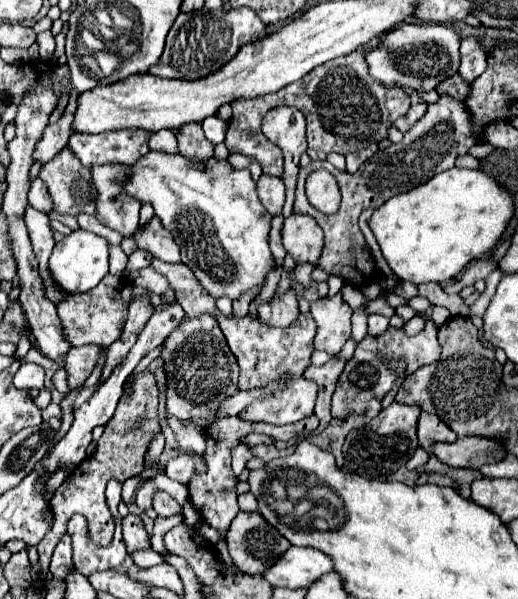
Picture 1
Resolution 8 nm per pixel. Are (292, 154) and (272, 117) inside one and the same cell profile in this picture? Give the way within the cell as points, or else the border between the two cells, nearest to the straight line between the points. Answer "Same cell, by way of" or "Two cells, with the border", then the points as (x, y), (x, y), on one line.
Same cell, by way of (282, 133)

